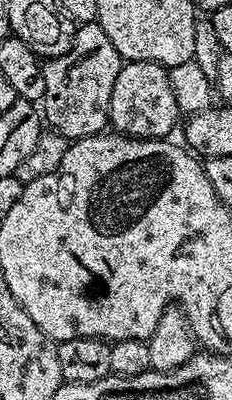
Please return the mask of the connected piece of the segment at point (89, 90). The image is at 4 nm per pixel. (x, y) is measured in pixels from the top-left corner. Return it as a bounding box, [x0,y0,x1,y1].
[40,23,124,139]

